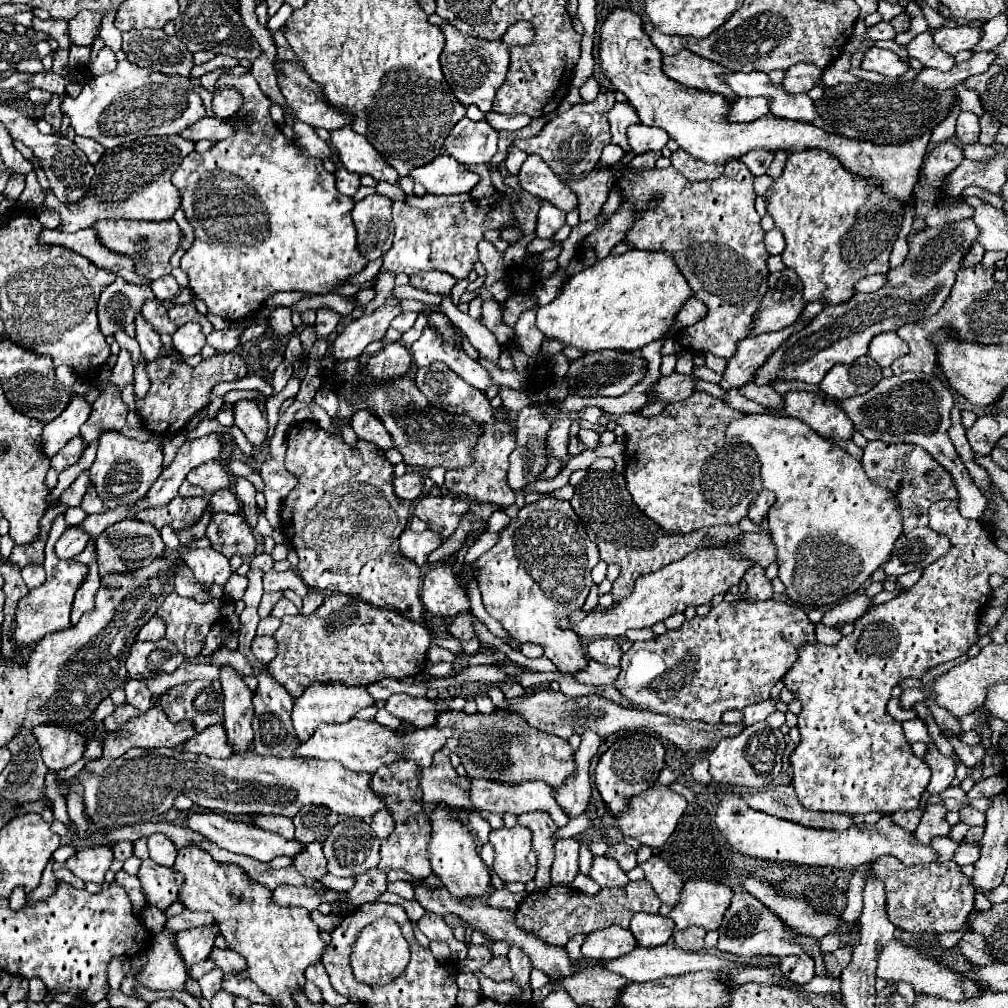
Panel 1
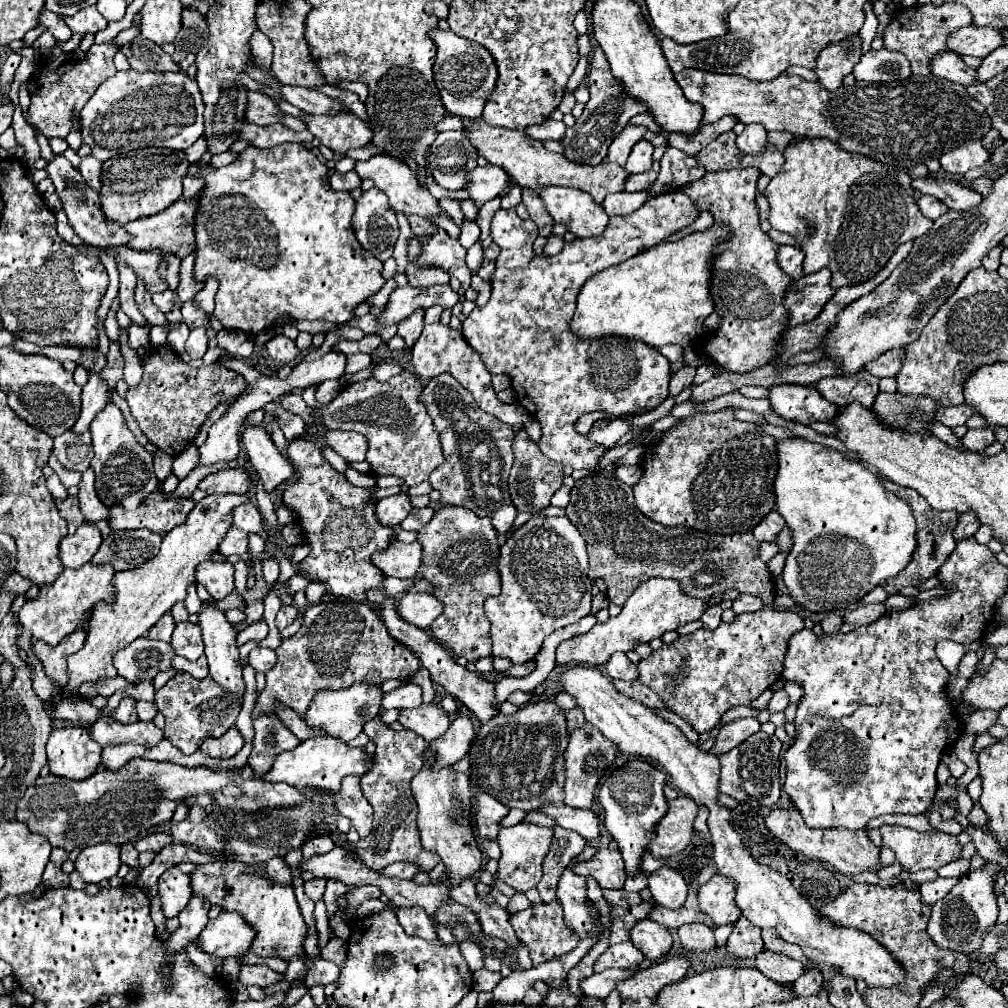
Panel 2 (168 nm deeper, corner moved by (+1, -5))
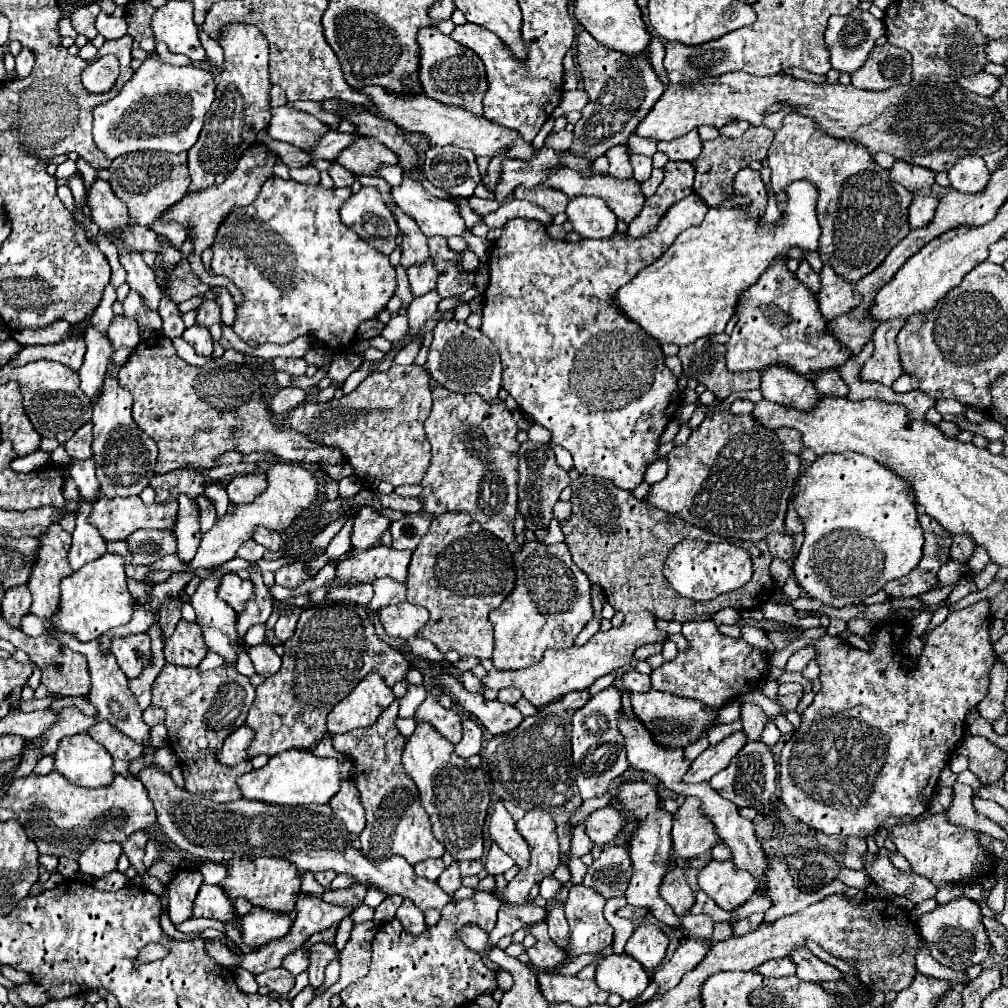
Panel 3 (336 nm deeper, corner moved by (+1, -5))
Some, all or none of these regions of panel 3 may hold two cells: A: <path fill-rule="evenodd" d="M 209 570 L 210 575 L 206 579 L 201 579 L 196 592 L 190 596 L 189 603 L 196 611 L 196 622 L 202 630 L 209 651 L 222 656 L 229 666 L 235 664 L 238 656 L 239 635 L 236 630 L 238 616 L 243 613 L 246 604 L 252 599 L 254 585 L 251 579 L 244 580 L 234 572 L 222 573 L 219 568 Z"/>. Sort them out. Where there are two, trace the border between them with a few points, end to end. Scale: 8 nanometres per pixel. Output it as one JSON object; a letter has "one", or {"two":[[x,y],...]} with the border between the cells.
{"A":{"two":[[225,573],[219,583],[218,595],[231,607],[237,616]]}}

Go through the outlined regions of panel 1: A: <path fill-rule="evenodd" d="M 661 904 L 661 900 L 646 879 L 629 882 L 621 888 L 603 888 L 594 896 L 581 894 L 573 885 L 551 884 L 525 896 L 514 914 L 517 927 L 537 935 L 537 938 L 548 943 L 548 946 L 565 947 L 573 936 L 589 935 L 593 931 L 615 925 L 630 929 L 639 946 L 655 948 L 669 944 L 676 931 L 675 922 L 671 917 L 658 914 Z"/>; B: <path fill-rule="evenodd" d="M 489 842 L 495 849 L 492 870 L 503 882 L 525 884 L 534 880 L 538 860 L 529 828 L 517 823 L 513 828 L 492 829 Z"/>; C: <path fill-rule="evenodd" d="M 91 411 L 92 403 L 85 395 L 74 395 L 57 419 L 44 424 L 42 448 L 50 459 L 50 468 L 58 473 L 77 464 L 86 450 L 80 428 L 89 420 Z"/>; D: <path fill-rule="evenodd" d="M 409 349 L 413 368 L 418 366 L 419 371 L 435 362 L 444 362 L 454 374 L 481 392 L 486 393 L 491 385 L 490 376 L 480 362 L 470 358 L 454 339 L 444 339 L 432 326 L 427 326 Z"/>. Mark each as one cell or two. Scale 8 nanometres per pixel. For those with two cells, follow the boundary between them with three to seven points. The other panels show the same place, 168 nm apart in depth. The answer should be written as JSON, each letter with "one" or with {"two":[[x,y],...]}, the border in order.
{"A":{"two":[[657,914],[646,911],[635,913],[630,918],[630,928]]},"B":"one","C":{"two":[[79,435],[74,435],[50,459]]},"D":"one"}

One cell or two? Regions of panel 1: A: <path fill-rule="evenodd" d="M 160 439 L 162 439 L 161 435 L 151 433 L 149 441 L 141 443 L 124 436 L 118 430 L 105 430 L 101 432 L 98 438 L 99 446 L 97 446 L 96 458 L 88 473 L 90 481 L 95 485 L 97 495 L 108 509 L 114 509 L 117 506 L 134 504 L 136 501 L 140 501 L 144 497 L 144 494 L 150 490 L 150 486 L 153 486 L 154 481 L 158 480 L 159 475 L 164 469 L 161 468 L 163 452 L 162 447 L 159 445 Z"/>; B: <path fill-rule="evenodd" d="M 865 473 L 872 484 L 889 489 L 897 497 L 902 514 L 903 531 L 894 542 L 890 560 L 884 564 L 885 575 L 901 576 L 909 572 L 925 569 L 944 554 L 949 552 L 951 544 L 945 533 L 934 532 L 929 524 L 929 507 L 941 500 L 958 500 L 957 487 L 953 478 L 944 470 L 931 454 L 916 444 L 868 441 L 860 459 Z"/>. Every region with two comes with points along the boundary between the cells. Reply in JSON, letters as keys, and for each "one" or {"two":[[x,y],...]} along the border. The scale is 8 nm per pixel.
{"A":"one","B":"one"}

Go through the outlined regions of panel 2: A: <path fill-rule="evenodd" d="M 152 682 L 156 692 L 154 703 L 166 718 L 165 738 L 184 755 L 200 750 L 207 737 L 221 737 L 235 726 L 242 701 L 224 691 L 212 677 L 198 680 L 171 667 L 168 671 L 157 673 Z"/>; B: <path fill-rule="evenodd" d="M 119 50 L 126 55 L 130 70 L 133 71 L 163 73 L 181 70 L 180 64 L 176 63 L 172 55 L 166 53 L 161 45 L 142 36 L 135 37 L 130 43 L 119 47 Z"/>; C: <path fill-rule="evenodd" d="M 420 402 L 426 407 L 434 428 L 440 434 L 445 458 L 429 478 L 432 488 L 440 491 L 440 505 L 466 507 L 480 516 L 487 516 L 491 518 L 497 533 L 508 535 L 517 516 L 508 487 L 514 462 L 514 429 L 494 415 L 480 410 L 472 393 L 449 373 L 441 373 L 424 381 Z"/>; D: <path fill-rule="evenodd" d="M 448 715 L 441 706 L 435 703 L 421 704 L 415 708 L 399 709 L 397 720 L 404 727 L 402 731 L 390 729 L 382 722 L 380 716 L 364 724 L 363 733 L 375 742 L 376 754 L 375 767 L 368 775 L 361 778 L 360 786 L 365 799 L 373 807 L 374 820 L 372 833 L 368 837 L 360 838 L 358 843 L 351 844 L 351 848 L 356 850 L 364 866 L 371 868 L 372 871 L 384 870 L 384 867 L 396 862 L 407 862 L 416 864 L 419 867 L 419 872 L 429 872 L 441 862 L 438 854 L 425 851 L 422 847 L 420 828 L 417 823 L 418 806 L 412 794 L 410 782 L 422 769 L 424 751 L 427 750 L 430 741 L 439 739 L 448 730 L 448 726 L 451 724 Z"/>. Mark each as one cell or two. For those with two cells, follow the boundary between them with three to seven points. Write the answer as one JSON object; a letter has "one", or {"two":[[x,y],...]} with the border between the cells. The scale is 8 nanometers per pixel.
{"A":{"two":[[182,672],[171,677],[155,691]]},"B":"one","C":"one","D":{"two":[[404,730],[411,729],[415,731],[427,744]]}}

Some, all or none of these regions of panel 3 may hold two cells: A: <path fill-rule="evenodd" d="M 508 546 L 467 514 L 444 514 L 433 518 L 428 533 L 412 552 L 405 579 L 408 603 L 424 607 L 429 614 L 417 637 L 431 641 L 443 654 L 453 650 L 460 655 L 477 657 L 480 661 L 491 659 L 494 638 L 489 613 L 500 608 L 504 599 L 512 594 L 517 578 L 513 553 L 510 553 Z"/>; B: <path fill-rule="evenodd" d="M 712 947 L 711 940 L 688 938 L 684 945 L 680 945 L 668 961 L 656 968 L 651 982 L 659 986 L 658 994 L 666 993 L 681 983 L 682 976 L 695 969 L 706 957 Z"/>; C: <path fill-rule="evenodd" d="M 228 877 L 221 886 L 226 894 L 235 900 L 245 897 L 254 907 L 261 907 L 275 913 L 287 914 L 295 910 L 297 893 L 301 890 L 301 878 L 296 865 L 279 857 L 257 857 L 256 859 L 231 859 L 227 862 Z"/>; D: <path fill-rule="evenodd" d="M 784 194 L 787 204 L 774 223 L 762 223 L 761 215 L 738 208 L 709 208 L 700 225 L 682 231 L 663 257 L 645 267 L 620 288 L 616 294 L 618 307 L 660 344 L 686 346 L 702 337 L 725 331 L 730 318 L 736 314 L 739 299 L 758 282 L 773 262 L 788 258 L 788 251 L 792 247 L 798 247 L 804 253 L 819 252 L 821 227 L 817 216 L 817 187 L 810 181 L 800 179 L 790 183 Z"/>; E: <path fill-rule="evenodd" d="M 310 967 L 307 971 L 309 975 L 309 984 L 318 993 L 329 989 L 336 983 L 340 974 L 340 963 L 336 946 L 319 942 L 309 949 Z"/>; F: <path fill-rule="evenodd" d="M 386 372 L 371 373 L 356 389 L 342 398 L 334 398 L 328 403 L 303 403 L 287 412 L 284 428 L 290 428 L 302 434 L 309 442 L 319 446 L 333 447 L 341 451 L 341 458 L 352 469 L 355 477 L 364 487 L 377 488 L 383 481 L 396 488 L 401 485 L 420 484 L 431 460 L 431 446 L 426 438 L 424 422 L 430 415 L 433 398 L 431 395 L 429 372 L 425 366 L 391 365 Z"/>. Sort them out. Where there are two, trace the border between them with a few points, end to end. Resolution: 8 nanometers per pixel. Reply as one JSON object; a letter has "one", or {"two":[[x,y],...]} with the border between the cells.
{"A":"one","B":"one","C":"one","D":"one","E":{"two":[[337,958],[334,957],[324,968],[322,989]]},"F":"one"}

